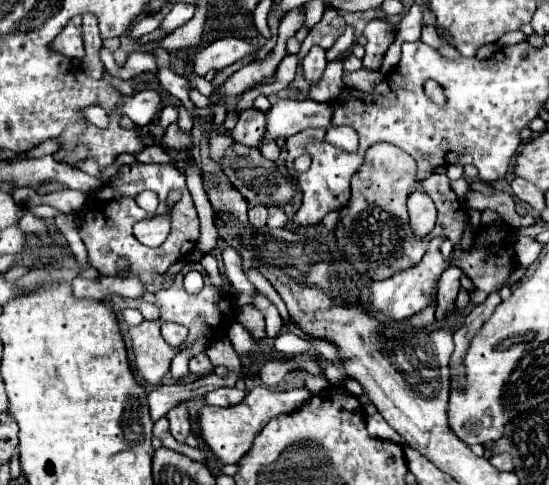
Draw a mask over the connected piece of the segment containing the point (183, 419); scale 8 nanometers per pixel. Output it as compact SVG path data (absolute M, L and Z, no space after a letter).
M185 402L177 404L175 408L171 408L167 412L167 418L169 418L169 430L171 430L173 438L183 442L185 436L191 432L191 420L189 420L189 412L187 412Z

